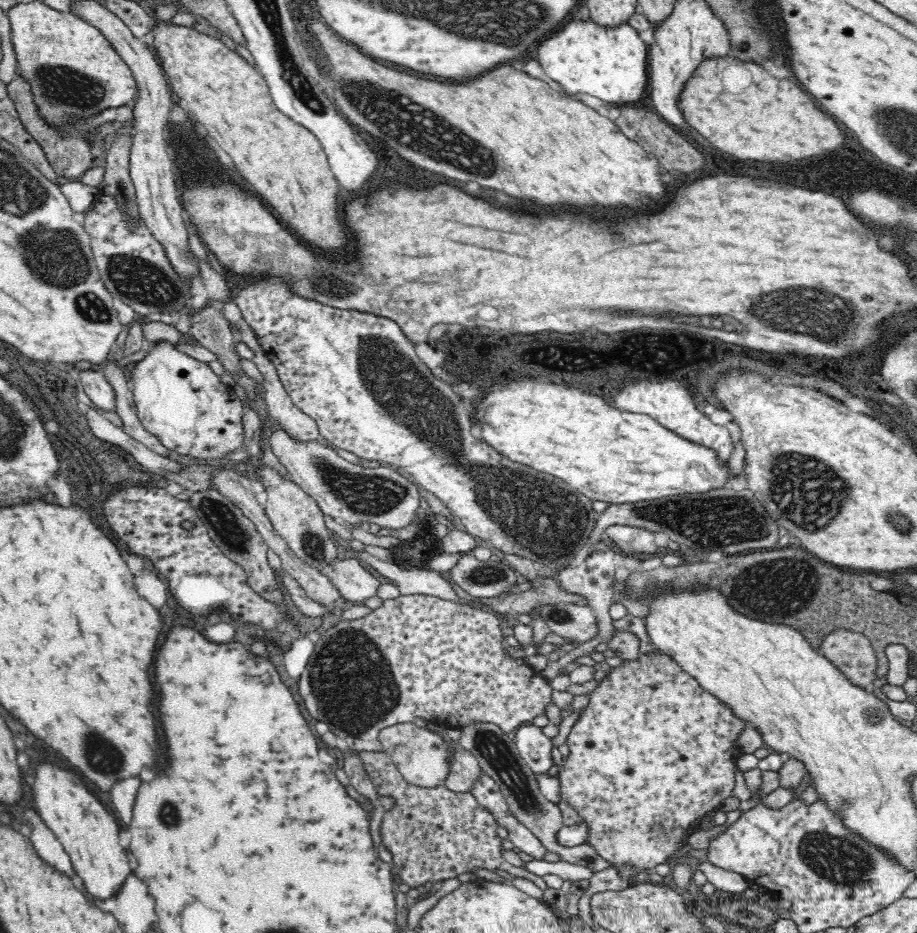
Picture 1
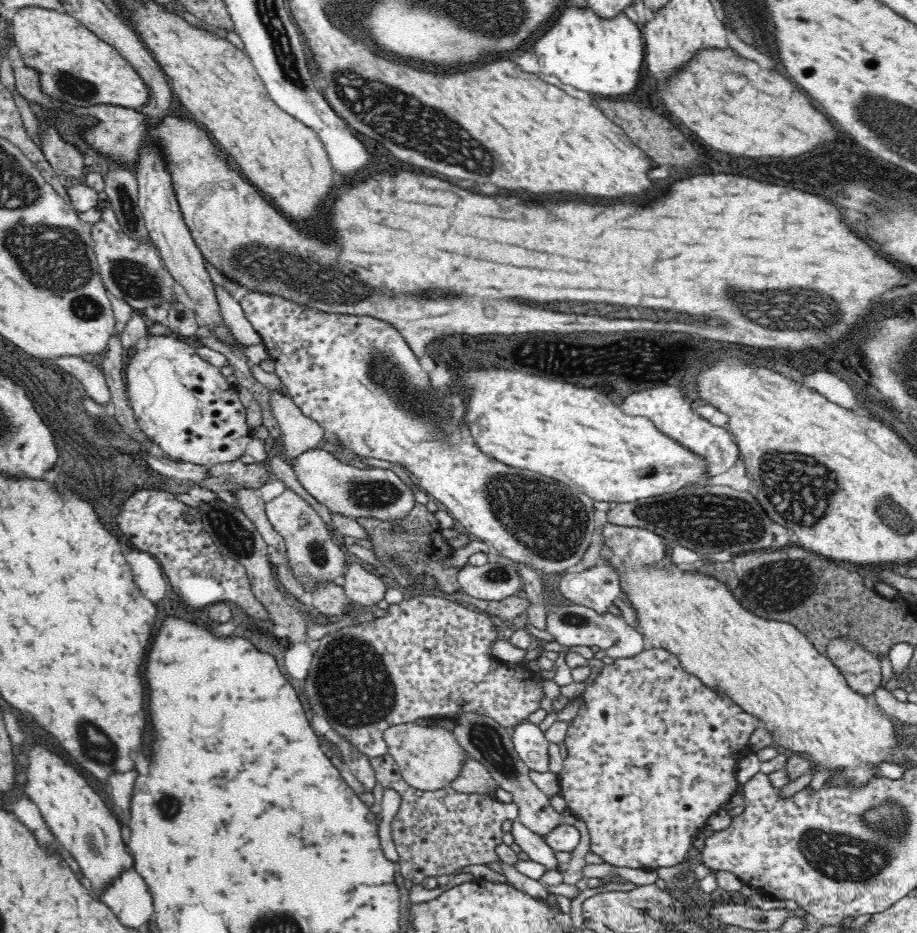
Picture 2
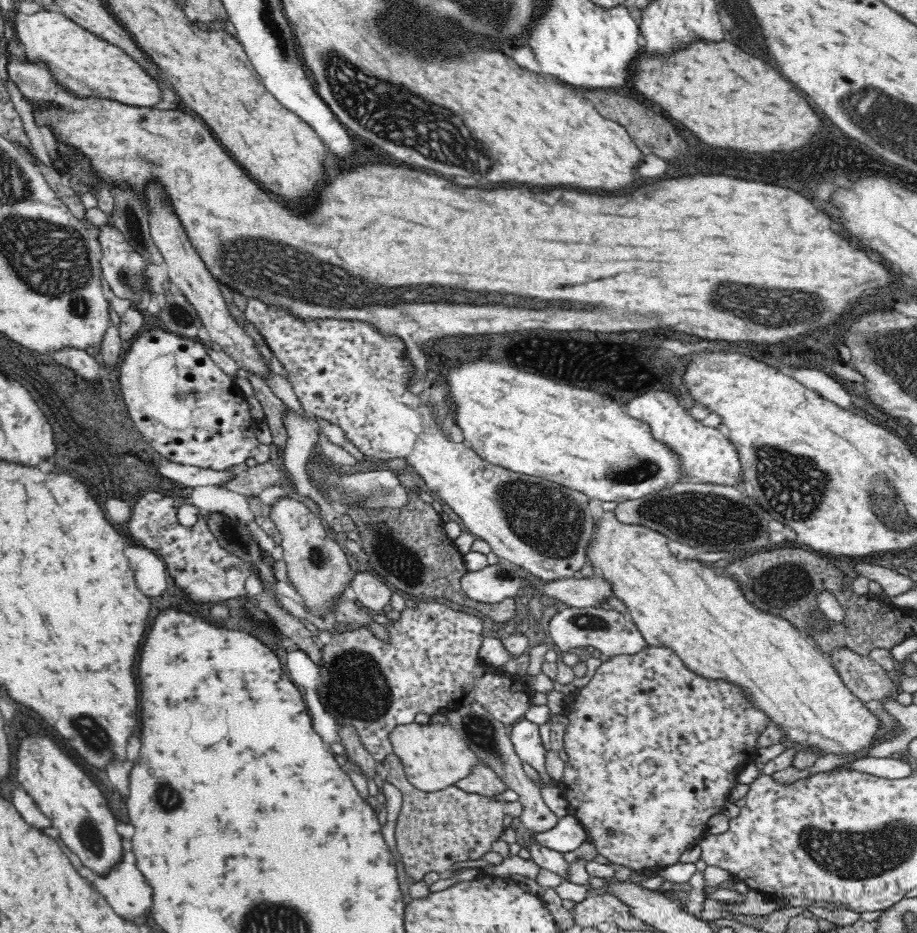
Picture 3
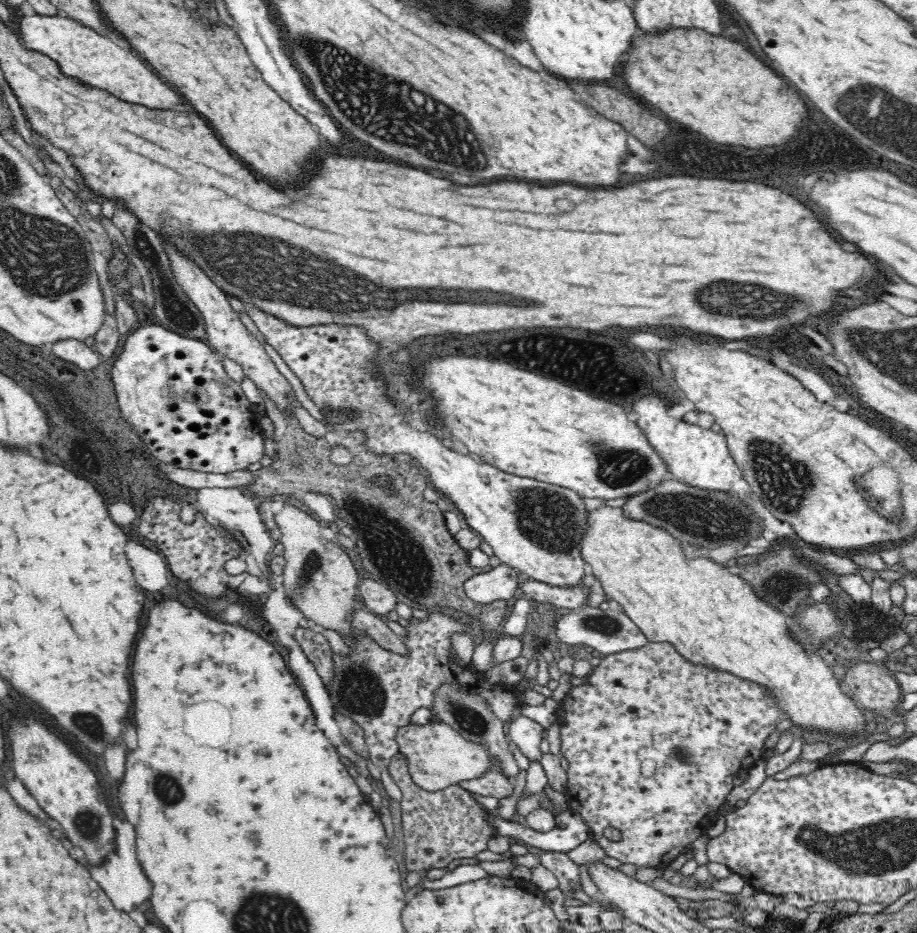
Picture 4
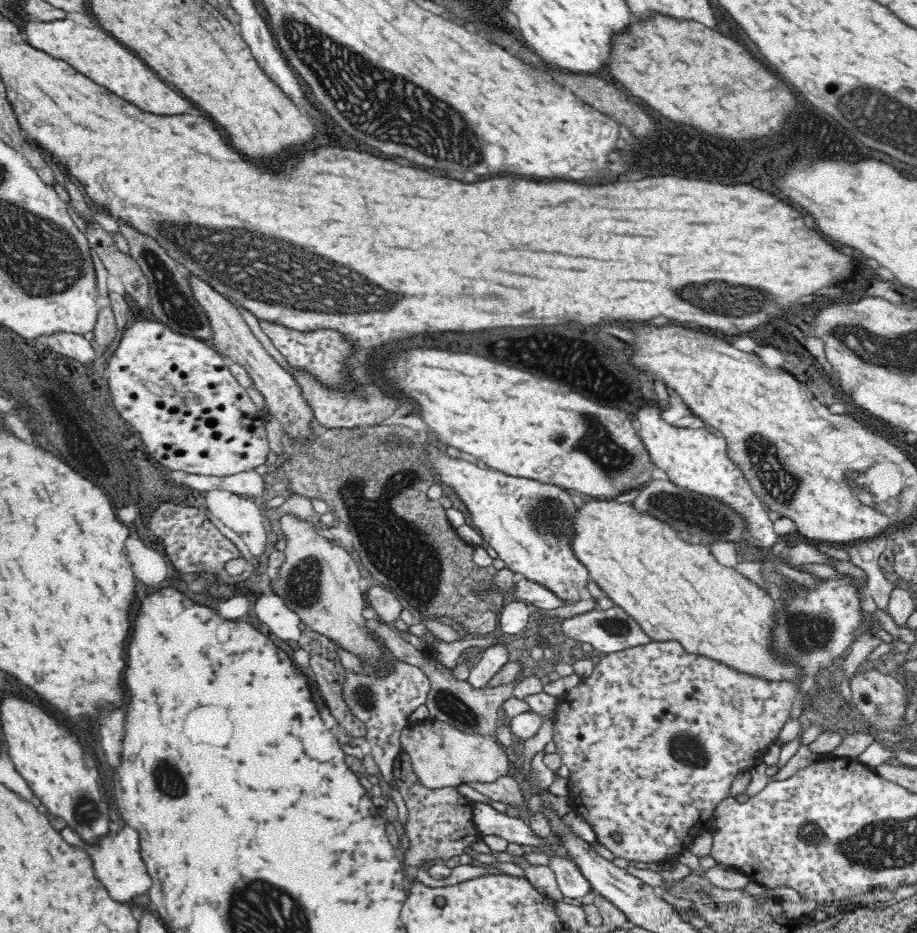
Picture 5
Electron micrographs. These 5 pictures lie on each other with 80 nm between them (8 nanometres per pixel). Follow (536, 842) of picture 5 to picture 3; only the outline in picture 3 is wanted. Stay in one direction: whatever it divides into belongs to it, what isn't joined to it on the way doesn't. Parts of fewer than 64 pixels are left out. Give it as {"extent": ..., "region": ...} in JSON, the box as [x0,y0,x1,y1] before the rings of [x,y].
{"extent":[534,815,587,854],"region":[[[571,815],[562,818],[557,826],[548,832],[534,833],[534,840],[538,844],[562,854],[577,850],[587,839],[584,828]]]}

